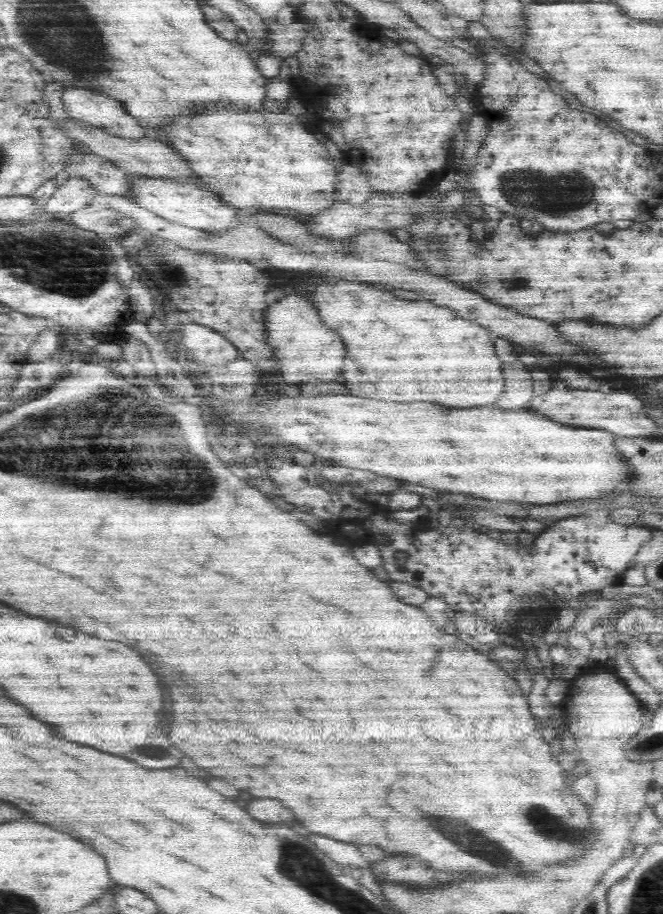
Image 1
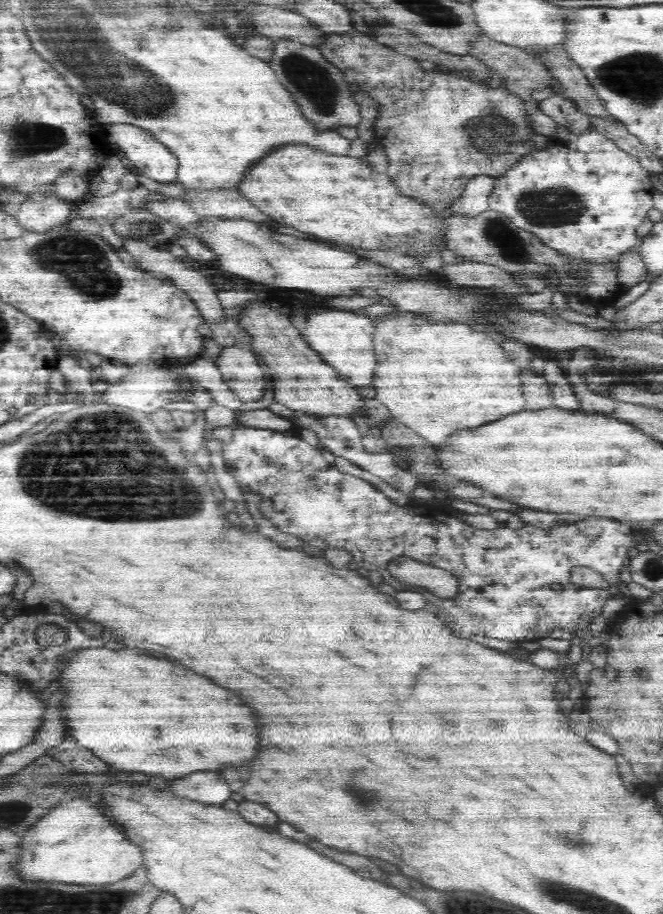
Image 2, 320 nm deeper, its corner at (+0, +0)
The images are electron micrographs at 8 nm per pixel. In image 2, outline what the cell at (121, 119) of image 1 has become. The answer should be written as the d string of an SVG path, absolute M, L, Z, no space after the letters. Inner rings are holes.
M116 122L102 127L105 130L108 143L118 144L128 160L138 167L144 176L161 183L176 182L176 156L164 144L158 142L149 130L128 122Z

